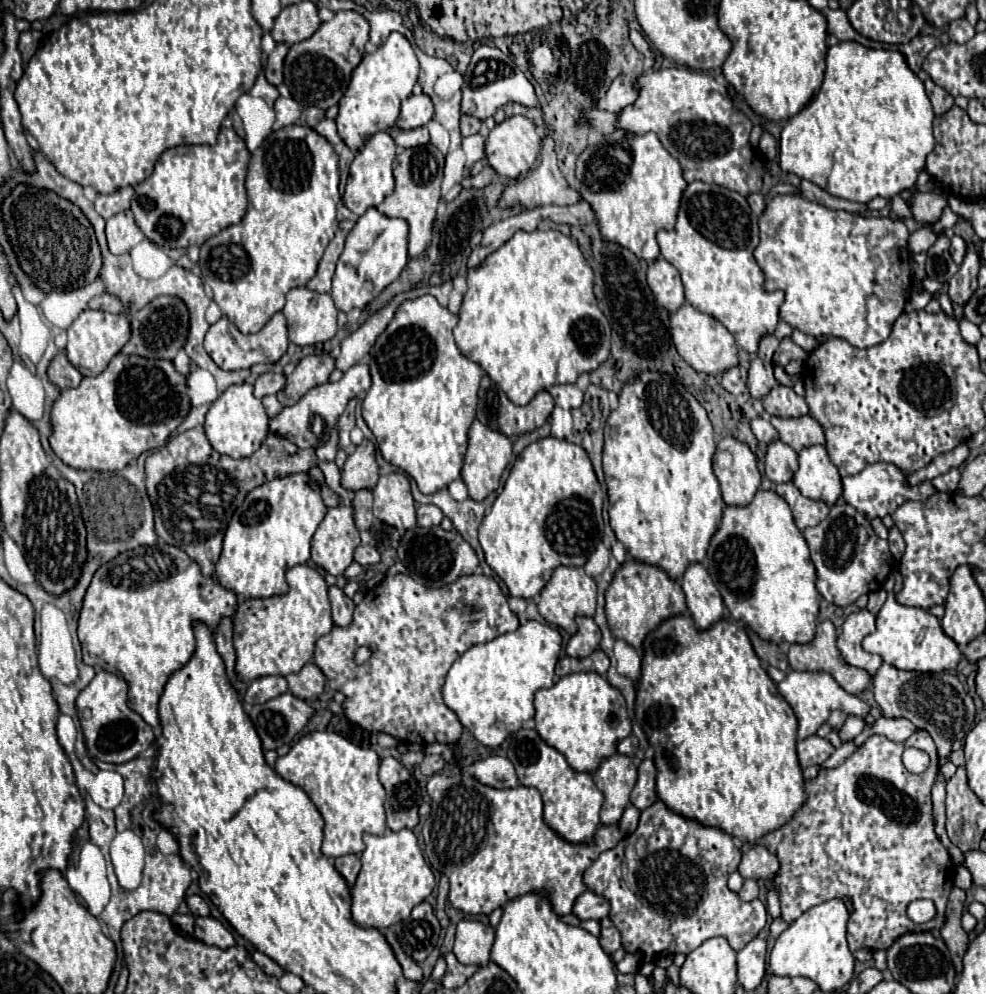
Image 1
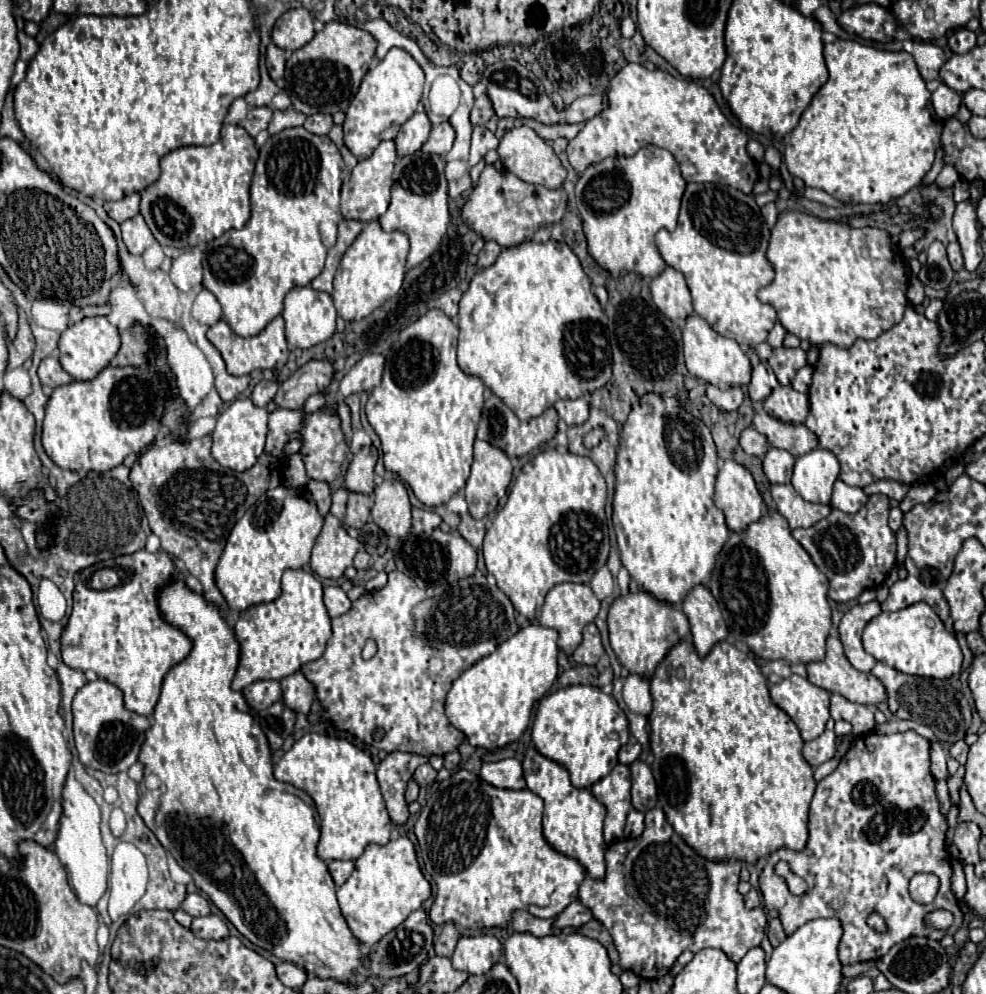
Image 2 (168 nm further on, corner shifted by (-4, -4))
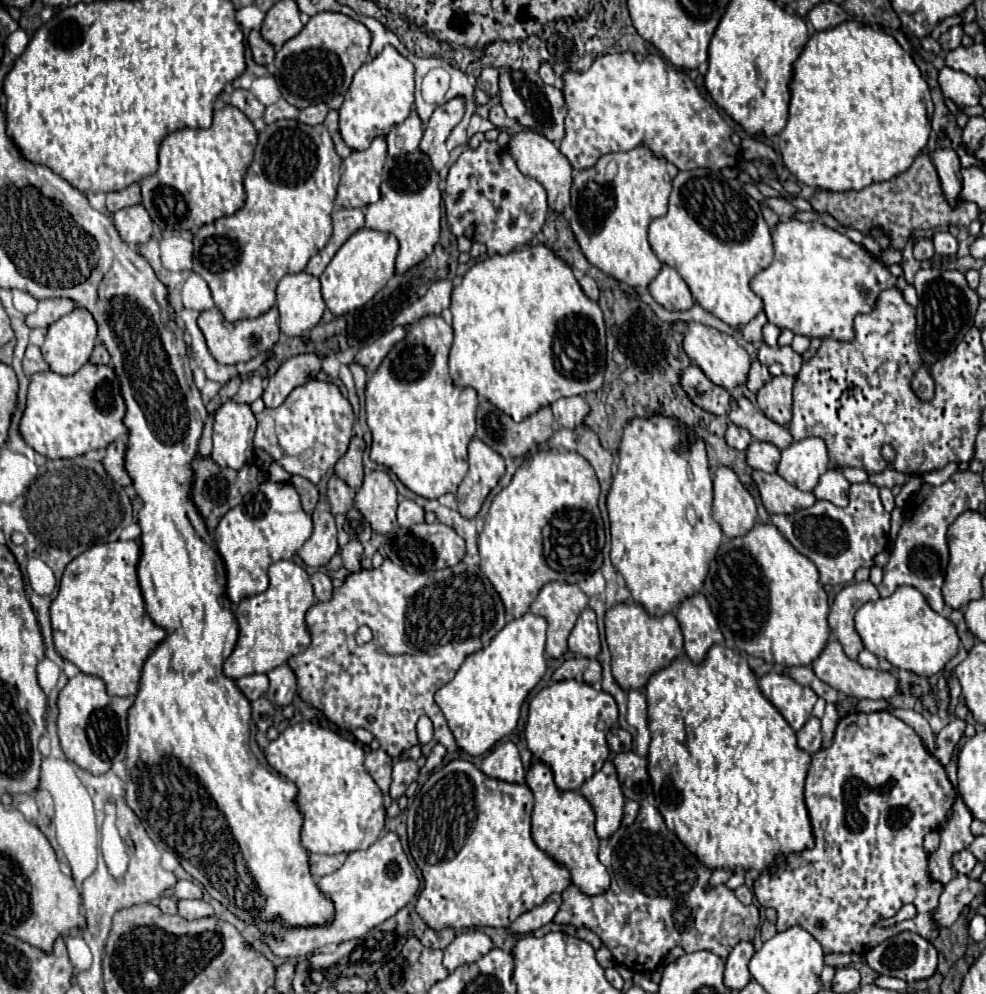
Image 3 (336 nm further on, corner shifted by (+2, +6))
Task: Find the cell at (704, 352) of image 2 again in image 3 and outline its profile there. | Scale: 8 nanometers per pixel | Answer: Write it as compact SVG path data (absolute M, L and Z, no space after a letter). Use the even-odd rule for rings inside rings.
M691 320L691 322L687 322L687 328L683 332L683 350L705 372L705 376L711 382L715 382L717 386L731 390L737 384L745 384L751 358L749 358L747 350L733 336L723 334L711 326L703 326L703 324Z

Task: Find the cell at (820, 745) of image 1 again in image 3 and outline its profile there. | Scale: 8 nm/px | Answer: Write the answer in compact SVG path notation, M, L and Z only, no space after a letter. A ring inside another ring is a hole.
M811 718L799 732L797 732L797 744L801 750L815 754L821 748L821 720Z

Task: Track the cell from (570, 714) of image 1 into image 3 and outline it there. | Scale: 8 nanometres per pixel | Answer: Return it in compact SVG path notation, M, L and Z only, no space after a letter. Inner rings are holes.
M561 680L537 692L537 696L529 702L529 718L525 728L525 740L531 754L545 762L555 776L555 784L561 790L579 790L579 786L589 780L595 772L601 770L603 762L609 758L609 748L605 736L617 724L617 704L611 694L603 690L595 690L587 682L577 680Z

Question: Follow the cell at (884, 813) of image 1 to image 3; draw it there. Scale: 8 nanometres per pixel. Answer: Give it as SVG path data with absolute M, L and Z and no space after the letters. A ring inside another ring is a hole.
M851 712L845 718L839 720L835 736L833 736L833 744L825 750L819 750L813 754L811 760L811 768L807 774L807 782L805 782L805 804L807 804L807 812L811 818L811 826L813 826L813 836L815 836L815 846L811 850L803 850L803 852L793 852L793 854L785 854L783 860L781 856L777 856L773 860L773 864L761 872L761 876L755 880L753 890L755 896L759 900L759 904L763 908L775 908L777 912L777 930L783 932L795 924L803 926L805 930L809 930L811 934L815 934L815 938L819 938L825 954L833 954L833 952L855 952L855 954L867 954L871 948L879 946L883 940L891 938L891 934L899 934L903 930L911 930L921 934L923 938L927 938L929 942L933 942L939 936L939 924L933 916L935 908L939 906L939 896L943 894L943 884L939 884L937 880L931 878L929 874L929 854L923 850L923 838L925 834L929 834L931 830L937 830L945 820L947 814L951 810L955 802L955 790L951 786L951 782L947 780L947 774L943 770L943 766L939 764L939 760L935 756L931 756L923 744L921 738L915 734L915 730L911 726L907 726L903 720L895 718L889 712L871 712L871 714L861 714L861 712ZM903 904L915 904L917 906L917 916L911 920L905 920L901 924L895 924L891 928L877 928L875 922L881 918L889 918L893 916Z

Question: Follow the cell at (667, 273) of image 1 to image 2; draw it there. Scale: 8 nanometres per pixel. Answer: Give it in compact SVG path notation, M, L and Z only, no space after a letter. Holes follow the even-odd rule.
M665 268L663 274L653 278L651 296L661 314L669 316L673 322L683 322L693 314L691 294L681 272L675 268Z

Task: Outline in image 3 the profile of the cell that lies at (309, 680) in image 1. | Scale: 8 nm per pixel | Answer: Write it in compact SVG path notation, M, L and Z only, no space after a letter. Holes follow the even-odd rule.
M281 664L273 672L269 672L267 676L273 678L273 688L269 686L267 698L273 698L277 706L291 704L297 694L297 680L295 680L293 670L287 664Z

